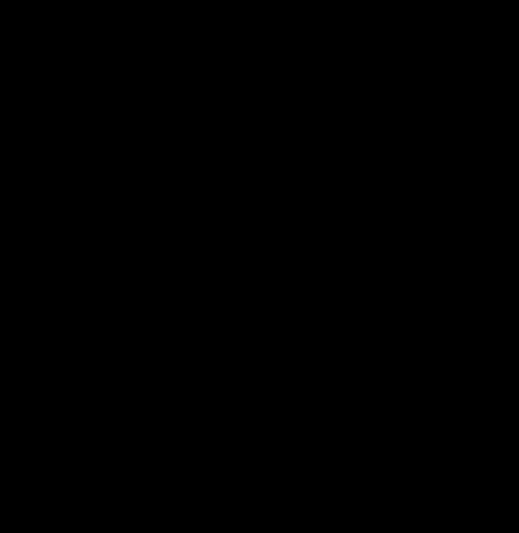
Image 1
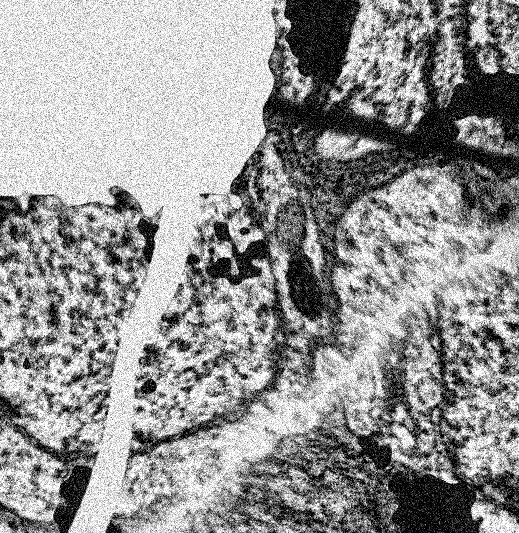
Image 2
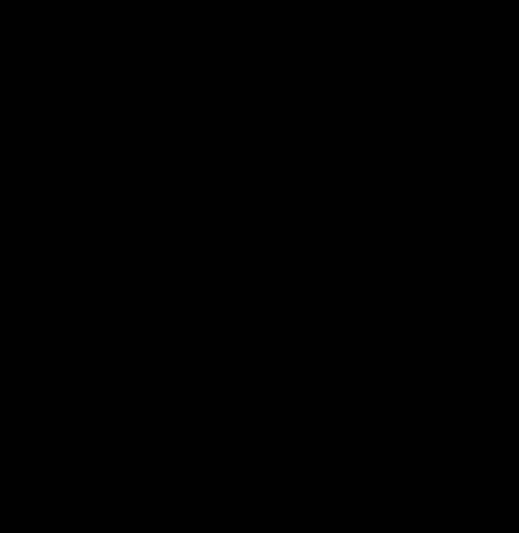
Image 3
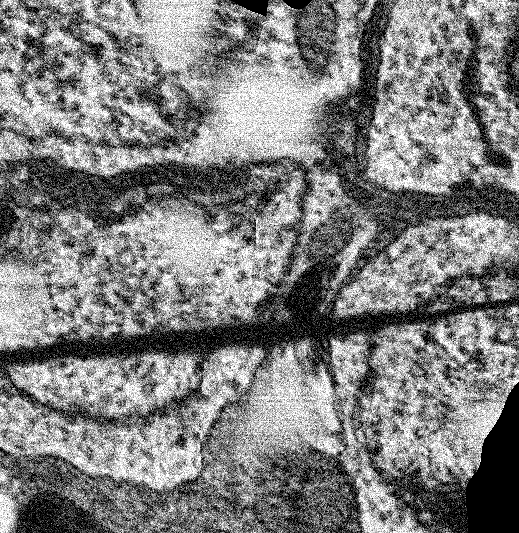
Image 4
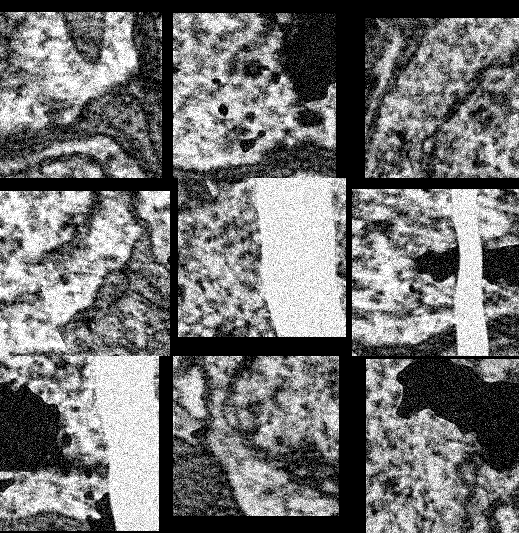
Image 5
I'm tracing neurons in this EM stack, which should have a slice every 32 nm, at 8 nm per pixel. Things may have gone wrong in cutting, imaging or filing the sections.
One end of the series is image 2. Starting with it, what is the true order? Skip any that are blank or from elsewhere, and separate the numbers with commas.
2, 4, 5

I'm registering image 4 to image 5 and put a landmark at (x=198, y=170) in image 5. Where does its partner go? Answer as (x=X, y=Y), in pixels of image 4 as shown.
(x=388, y=187)

